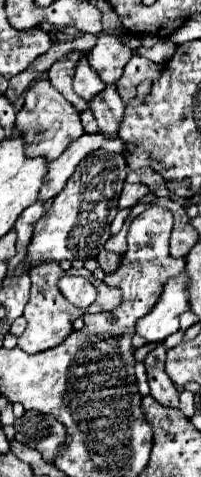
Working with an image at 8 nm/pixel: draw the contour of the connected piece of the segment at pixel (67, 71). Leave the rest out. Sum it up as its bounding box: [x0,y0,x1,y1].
[48,51,88,111]

